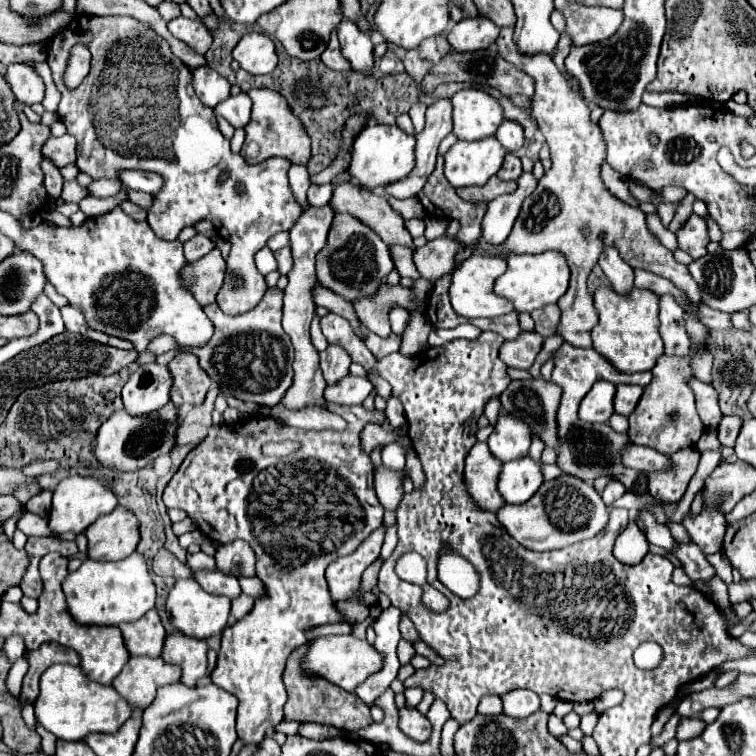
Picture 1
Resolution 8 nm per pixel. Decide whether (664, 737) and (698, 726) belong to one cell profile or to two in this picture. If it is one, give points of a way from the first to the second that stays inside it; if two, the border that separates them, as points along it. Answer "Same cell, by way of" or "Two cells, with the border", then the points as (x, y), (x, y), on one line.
Two cells, with the border (676, 738), (676, 732), (678, 732), (678, 722), (680, 722), (680, 718), (682, 717)

